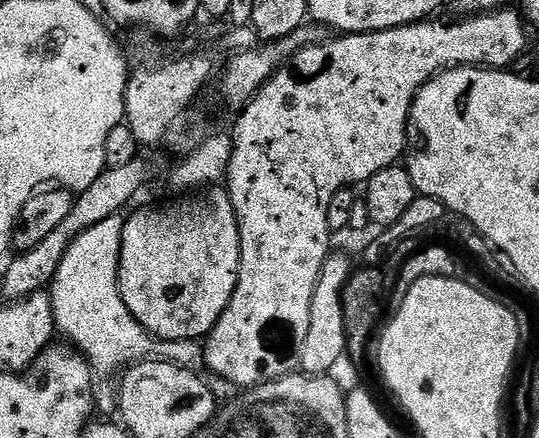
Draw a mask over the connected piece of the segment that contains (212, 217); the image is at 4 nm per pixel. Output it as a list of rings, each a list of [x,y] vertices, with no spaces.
[[[214,186],[187,196],[187,200],[178,200],[167,208],[142,208],[125,217],[122,225],[118,289],[136,322],[160,340],[201,341],[209,336],[238,281],[240,234],[230,193]]]

